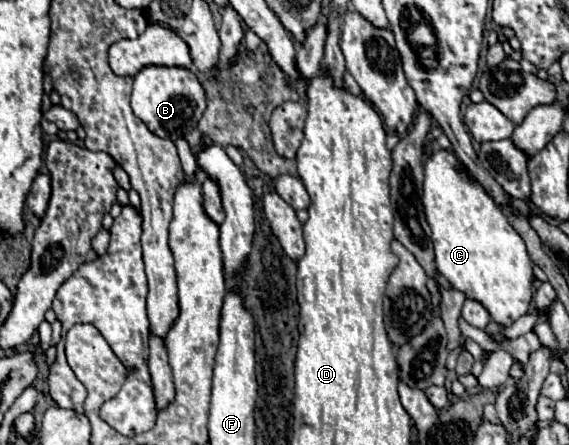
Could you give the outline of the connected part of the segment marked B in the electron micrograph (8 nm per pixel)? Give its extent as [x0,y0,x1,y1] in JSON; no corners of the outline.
[132,67,206,143]

